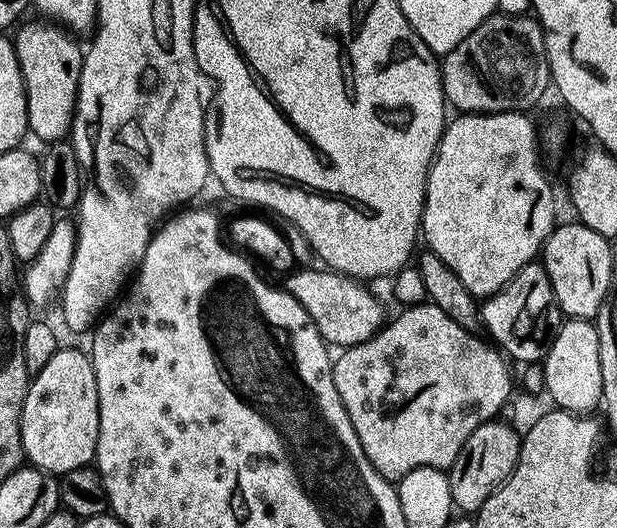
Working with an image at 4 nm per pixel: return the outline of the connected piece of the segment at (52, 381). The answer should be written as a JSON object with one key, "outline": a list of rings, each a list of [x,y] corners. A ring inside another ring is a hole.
{"outline":[[[61,346],[37,376],[32,377],[21,411],[25,460],[45,472],[64,474],[94,463],[99,438],[99,394],[93,361]]]}

